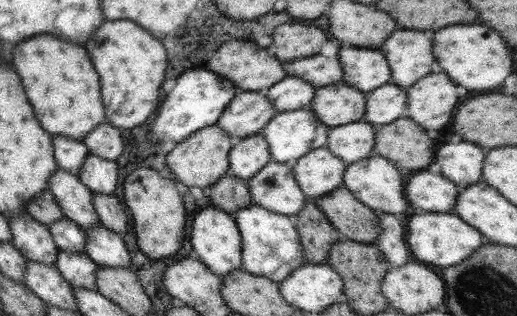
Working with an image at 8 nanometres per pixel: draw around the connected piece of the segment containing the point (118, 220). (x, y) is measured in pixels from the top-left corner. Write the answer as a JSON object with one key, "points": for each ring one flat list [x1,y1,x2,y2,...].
{"points":[[100,192,91,195,93,210,96,212,99,225,111,232,123,237,128,227,128,217,124,213,124,207,116,196]]}

